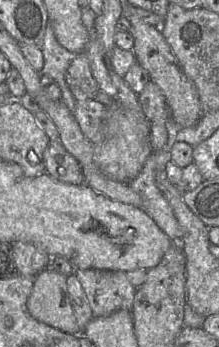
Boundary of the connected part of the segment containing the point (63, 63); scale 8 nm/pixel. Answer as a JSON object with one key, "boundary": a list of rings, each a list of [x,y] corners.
{"boundary":[[[48,24],[41,46],[44,65],[40,75],[48,75],[53,78],[61,89],[61,101],[67,106],[70,112],[74,112],[76,100],[67,84],[66,72],[73,61],[79,54],[70,52],[62,47],[57,41],[55,34]]]}

